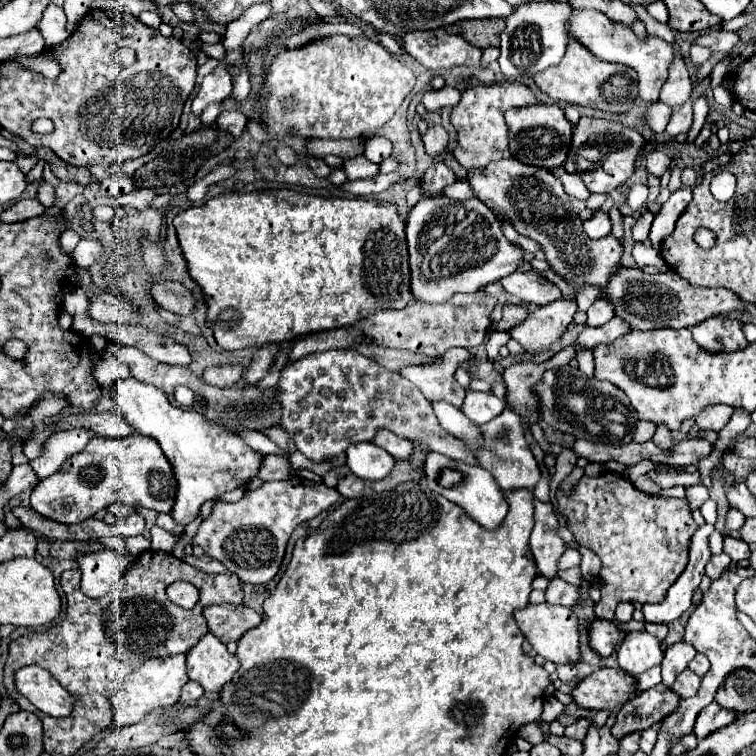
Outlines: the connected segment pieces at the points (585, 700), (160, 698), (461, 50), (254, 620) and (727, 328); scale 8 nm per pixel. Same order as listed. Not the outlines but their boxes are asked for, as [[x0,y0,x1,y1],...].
[[571,669,635,711],[111,655,189,727],[403,29,483,69],[203,605,261,643],[691,317,749,353]]

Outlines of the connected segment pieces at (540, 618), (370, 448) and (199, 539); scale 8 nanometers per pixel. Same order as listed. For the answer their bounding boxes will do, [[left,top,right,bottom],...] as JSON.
[[513,603,579,663],[347,443,395,481],[191,481,337,583]]

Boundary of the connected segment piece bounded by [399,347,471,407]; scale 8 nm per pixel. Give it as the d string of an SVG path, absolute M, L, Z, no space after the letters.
M449 349L439 355L437 363L429 363L429 367L403 367L399 373L409 379L429 401L447 401L455 407L461 407L466 390L455 381L455 369L459 361L465 361L471 353L467 349Z

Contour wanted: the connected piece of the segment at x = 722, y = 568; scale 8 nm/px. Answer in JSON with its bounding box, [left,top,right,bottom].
[707,552,731,579]

